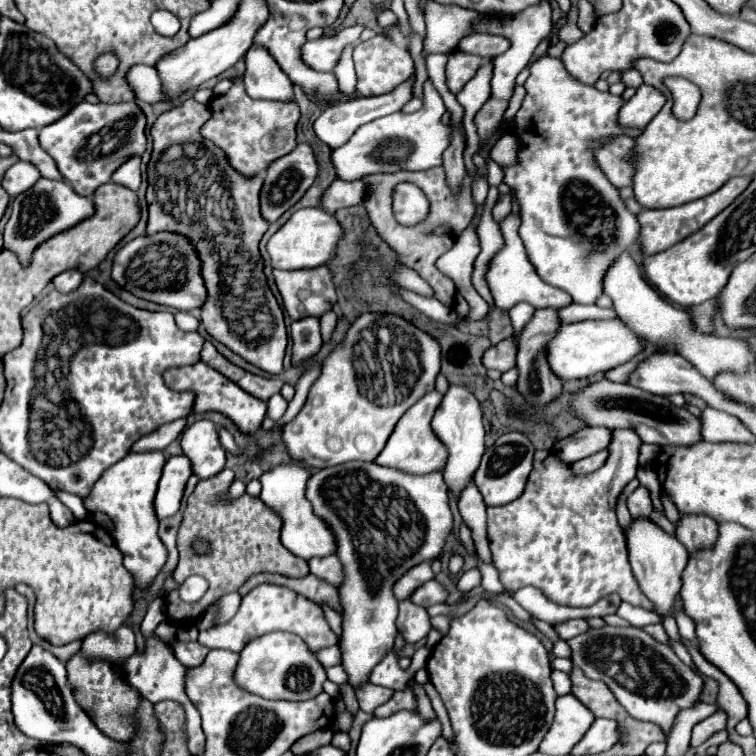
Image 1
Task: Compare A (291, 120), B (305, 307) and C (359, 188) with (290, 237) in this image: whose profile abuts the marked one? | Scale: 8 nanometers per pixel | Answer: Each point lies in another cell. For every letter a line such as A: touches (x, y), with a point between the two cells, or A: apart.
A: apart
B: touches (301, 269)
C: touches (326, 210)

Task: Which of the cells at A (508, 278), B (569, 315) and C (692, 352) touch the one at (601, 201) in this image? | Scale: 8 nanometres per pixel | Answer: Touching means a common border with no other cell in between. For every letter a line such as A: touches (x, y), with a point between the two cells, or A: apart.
A: touches (535, 266)
B: touches (583, 304)
C: touches (608, 269)

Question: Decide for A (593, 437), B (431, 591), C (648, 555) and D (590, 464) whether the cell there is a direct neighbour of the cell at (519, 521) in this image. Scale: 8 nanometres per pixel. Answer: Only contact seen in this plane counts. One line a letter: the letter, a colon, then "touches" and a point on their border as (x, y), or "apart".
A: touches (560, 458)
B: apart
C: touches (633, 574)
D: touches (592, 471)

